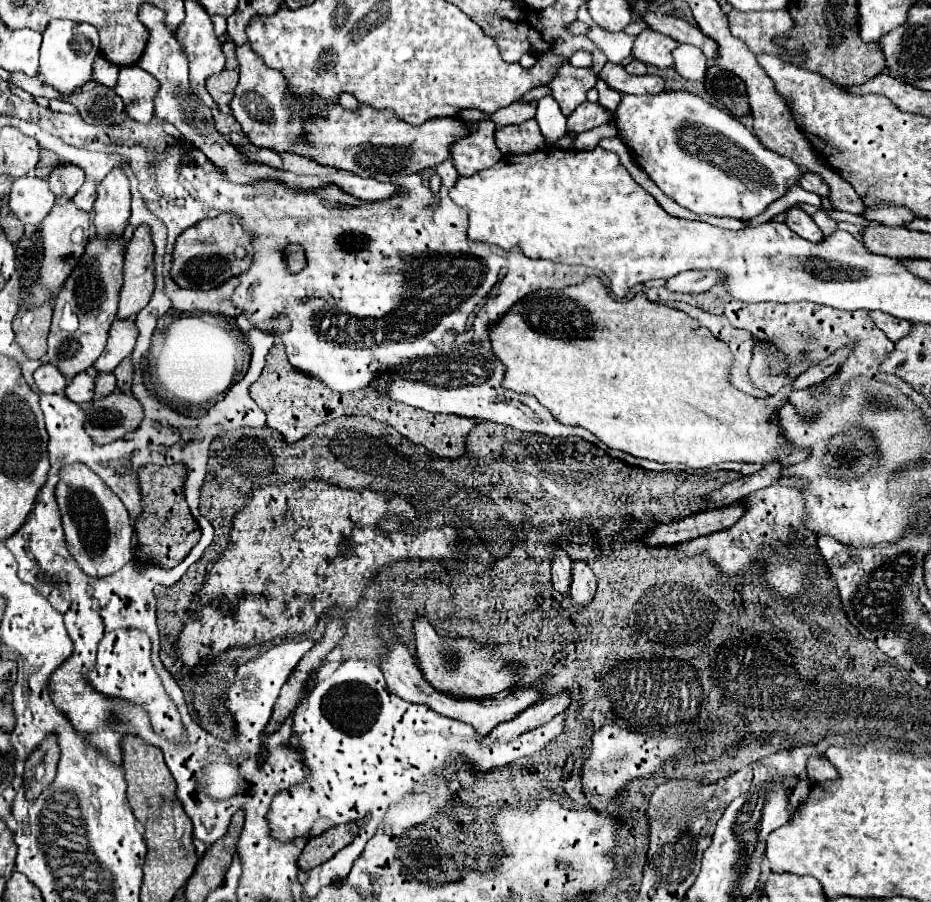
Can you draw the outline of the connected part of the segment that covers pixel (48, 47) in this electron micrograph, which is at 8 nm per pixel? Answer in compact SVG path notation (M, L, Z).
M54 19L48 23L46 31L42 33L42 47L40 47L40 79L60 93L72 93L72 89L82 87L92 77L92 61L98 49L98 31L90 23L76 23L68 19Z

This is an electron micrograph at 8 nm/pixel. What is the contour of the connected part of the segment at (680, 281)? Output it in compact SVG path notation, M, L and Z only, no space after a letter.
M694 269L678 273L676 277L670 277L666 283L666 289L678 291L678 293L704 293L716 283L720 283L722 273L714 269Z

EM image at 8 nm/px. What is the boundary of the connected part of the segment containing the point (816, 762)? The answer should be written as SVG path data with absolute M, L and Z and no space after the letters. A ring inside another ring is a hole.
M812 755L808 759L808 767L806 769L808 769L808 779L812 783L816 783L816 781L832 781L832 779L838 777L834 765L822 755Z

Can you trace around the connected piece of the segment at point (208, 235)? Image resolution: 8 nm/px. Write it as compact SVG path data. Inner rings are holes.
M224 213L214 219L204 219L190 229L186 229L174 247L174 263L172 263L172 279L180 287L188 289L216 289L228 279L242 275L248 271L252 263L252 235L240 225L236 215ZM190 265L190 273L188 273Z

